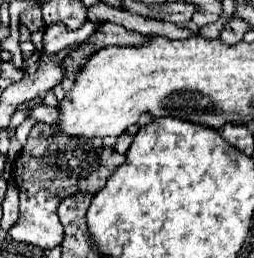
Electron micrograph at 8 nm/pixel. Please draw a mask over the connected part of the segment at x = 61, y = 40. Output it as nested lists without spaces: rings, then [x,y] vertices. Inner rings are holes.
[[[86,21],[76,31],[70,31],[64,23],[54,23],[54,25],[46,27],[46,31],[44,31],[44,51],[52,55],[52,53],[66,49],[68,45],[84,43],[94,31],[96,31],[96,25],[92,21]]]

